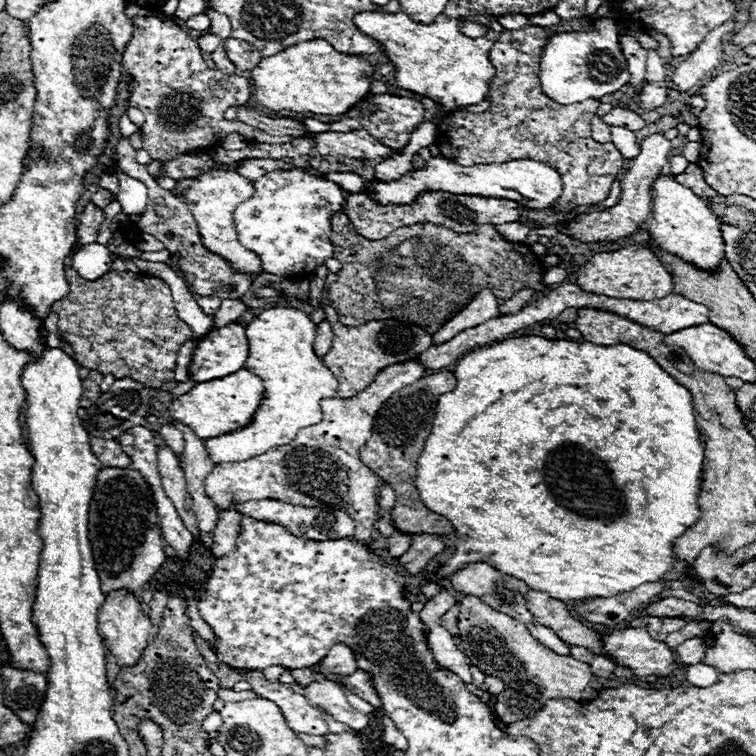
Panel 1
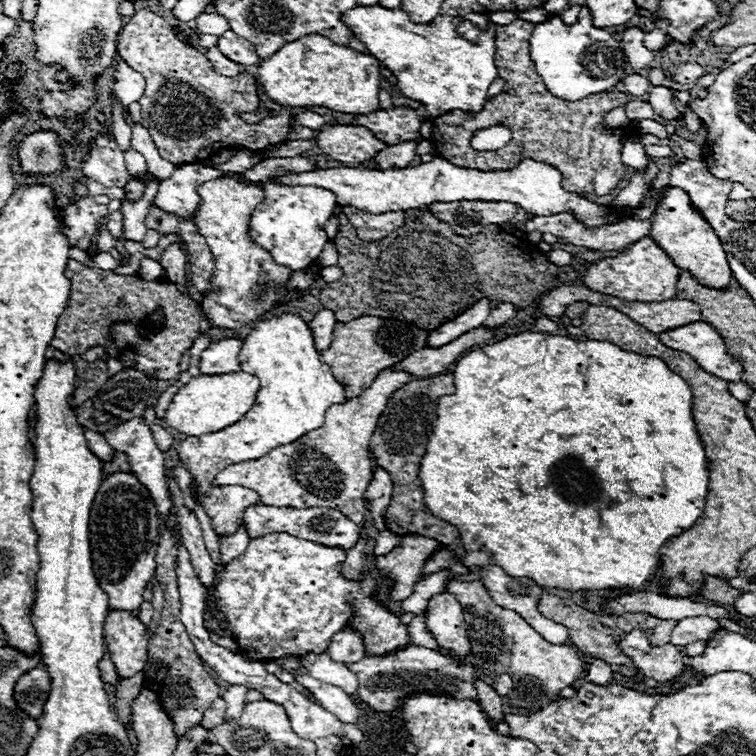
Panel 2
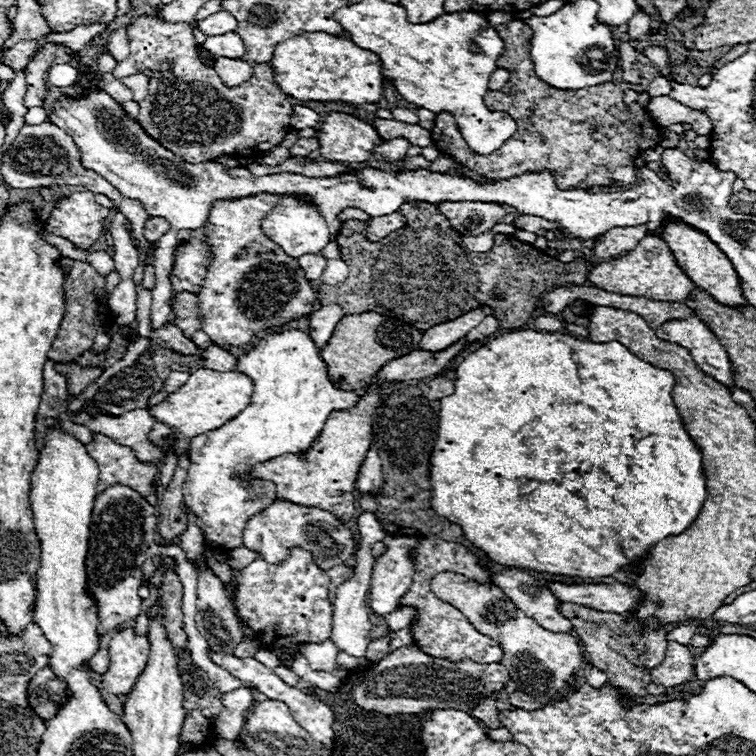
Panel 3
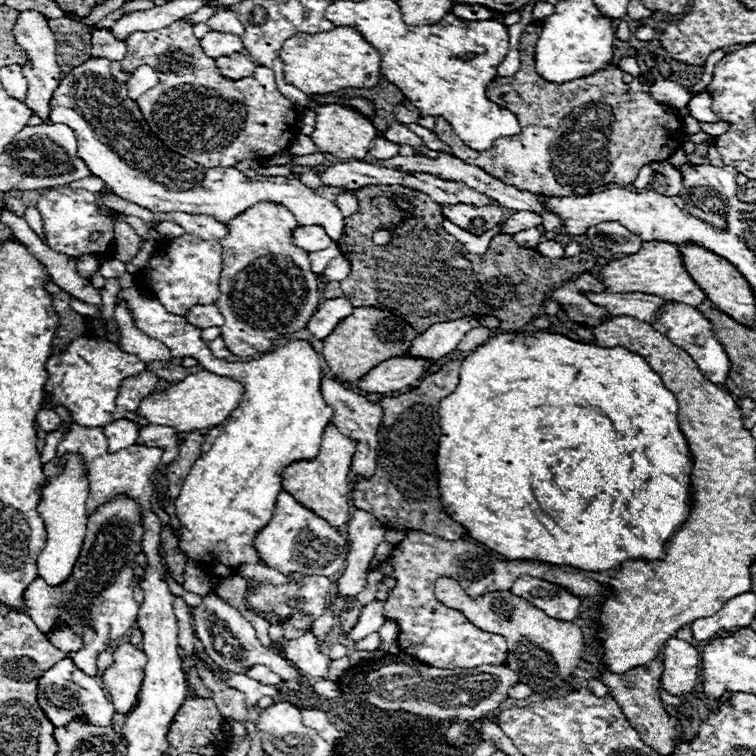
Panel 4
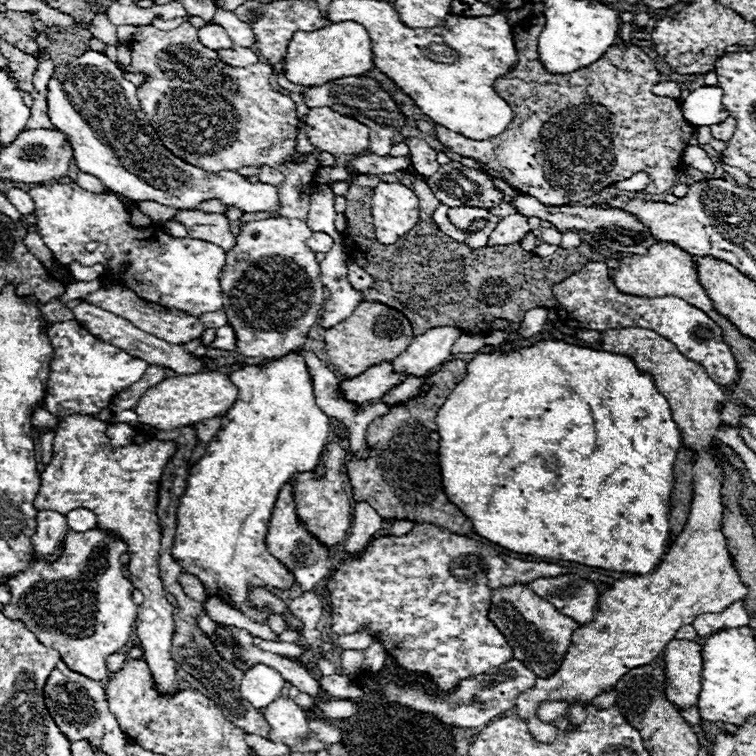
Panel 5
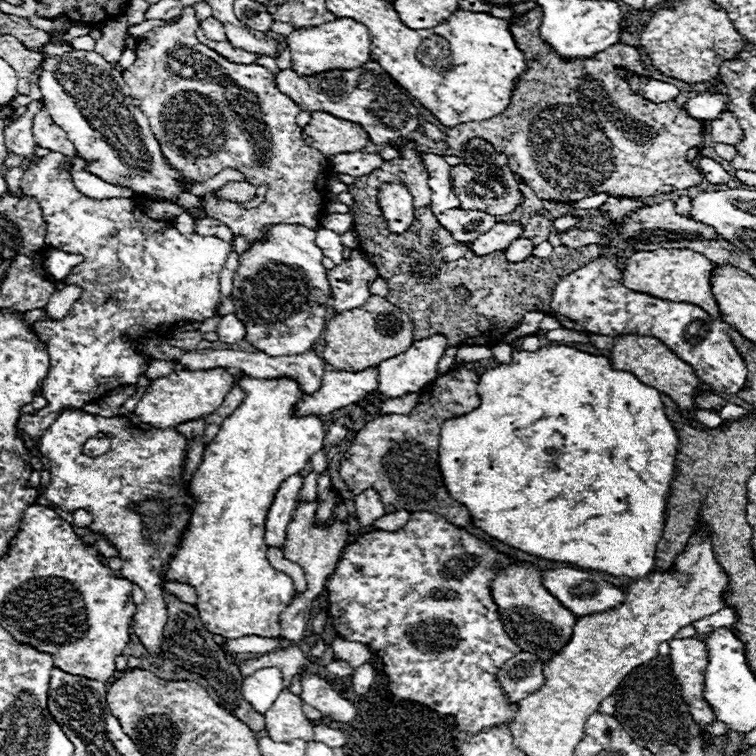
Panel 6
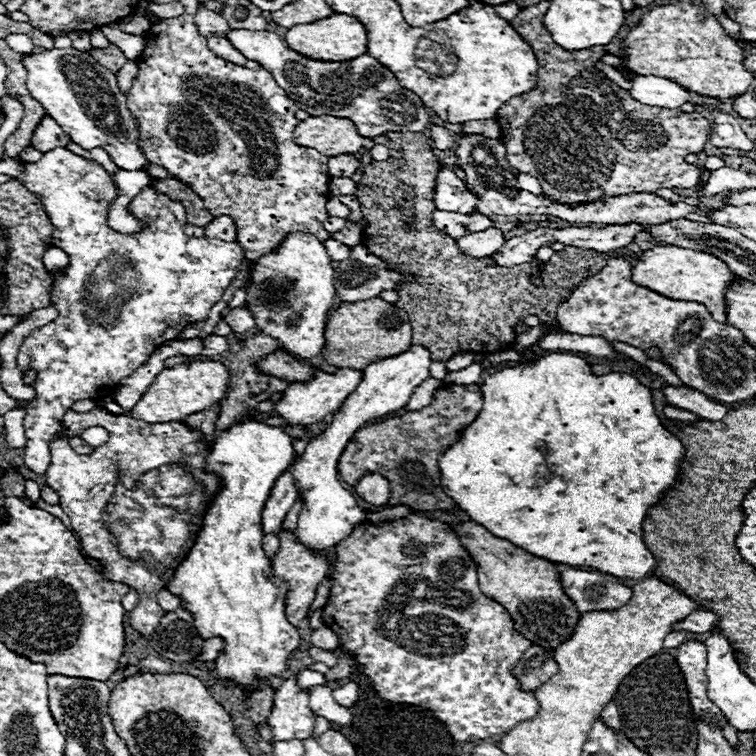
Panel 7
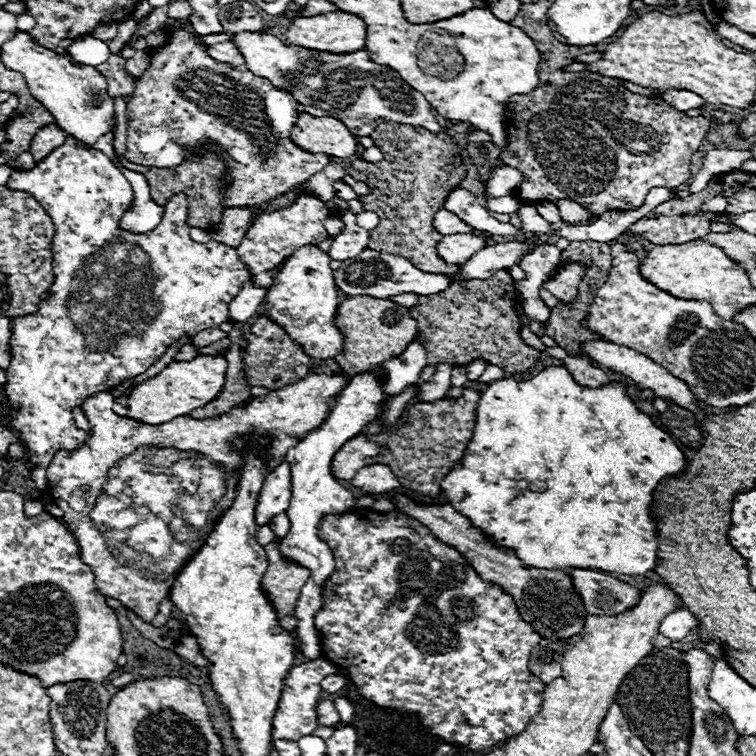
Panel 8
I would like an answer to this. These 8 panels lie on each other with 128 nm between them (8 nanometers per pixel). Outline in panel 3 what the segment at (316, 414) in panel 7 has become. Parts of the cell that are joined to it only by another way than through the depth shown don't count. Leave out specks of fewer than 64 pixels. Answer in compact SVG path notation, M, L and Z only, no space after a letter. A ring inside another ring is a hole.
M462 338L456 344L452 344L446 350L440 352L410 352L410 356L402 356L402 360L390 360L390 364L382 366L382 372L378 372L380 382L392 382L392 380L422 380L434 374L440 374L446 364L466 346L468 342Z

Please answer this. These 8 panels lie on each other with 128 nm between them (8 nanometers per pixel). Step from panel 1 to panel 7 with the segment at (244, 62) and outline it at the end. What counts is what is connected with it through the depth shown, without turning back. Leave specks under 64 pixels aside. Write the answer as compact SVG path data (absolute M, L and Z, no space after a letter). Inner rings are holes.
M200 8L198 10L198 16L196 16L196 26L198 26L198 32L206 38L206 36L226 36L230 26L228 22L222 18L222 14L218 12L212 12L212 10L206 10L206 8Z

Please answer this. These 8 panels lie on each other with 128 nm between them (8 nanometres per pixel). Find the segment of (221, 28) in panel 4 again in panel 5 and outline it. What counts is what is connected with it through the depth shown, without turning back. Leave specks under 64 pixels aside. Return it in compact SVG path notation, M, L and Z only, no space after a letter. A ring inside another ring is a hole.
M216 10L212 22L216 22L218 26L222 26L228 32L228 36L234 40L234 46L246 46L246 48L250 48L254 44L254 34L252 34L250 26L244 24L242 20L238 20L234 12Z

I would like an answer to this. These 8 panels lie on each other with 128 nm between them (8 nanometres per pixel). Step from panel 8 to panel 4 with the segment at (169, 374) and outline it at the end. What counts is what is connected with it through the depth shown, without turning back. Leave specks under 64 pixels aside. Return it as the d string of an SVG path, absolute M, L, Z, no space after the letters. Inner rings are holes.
M200 370L196 374L186 376L184 380L168 386L162 392L150 394L144 402L142 408L138 408L138 414L144 416L150 424L160 424L160 426L172 426L178 432L190 434L194 430L210 430L222 424L230 416L232 410L238 408L240 400L244 396L244 386L232 378L218 376L208 370Z

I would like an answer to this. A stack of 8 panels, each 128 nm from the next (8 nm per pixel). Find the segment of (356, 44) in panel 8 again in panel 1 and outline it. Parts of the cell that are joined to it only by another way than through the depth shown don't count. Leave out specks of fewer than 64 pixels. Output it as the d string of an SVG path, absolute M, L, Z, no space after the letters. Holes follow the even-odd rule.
M308 40L262 58L252 70L252 90L258 106L270 112L314 112L338 116L370 92L372 74L374 68L364 58L340 54L326 40Z

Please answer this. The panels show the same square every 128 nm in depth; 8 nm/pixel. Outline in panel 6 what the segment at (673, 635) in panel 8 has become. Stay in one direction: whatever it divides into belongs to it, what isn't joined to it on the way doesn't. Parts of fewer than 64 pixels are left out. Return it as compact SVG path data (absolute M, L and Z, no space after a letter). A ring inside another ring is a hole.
M722 608L722 612L716 612L716 614L710 614L710 616L704 616L702 620L694 622L692 626L696 628L698 634L710 634L718 628L724 628L724 626L730 626L738 620L738 614L732 610L732 608Z

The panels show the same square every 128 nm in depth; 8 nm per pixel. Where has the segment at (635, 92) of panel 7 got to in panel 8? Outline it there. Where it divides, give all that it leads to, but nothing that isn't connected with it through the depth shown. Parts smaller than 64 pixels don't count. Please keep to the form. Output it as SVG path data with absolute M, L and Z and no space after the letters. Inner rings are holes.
M660 90L658 98L662 98L666 104L670 104L672 108L676 108L678 112L686 112L692 108L704 108L704 100L694 94L694 92L686 92L686 90Z

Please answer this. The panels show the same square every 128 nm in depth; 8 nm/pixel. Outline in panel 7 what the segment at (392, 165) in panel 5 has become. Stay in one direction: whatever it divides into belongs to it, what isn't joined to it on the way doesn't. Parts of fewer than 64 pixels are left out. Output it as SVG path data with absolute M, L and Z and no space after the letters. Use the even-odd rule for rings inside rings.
M340 154L340 156L332 156L328 160L328 170L330 176L354 176L354 172L360 168L360 160L350 156L350 154Z

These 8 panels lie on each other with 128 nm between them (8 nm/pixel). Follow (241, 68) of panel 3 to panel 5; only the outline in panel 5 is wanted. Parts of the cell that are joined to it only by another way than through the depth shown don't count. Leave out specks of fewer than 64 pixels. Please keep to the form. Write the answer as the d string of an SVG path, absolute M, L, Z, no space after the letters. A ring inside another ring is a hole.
M234 46L226 52L218 52L220 60L234 66L234 68L246 68L250 64L256 64L258 62L258 54L250 48L240 48L240 46Z

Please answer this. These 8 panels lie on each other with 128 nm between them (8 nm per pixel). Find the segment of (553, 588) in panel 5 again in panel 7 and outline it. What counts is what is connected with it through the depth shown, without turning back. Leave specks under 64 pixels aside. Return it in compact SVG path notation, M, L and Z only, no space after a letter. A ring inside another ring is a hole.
M568 568L560 572L562 590L570 600L574 600L578 612L592 612L592 610L618 610L622 608L632 590L604 580L598 572L586 572Z

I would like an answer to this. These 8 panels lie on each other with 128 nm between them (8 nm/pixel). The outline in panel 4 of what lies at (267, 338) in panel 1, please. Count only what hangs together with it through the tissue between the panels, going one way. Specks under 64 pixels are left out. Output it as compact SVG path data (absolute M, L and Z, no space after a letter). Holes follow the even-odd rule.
M122 288L122 292L118 294L118 300L128 300L128 306L132 310L132 318L134 318L136 326L144 334L166 344L174 358L194 358L208 372L234 378L242 386L246 386L242 404L220 426L208 430L208 434L204 436L202 448L200 448L200 458L194 462L190 474L184 478L180 496L174 504L176 504L176 516L182 524L180 550L184 554L200 560L212 576L226 578L244 562L252 562L252 564L262 562L258 558L258 552L252 546L252 538L272 518L276 496L282 490L280 470L294 460L310 460L310 458L318 456L324 428L326 428L326 424L330 424L330 420L334 416L334 408L324 402L322 392L320 392L322 366L320 366L318 352L312 348L310 342L284 338L272 352L262 354L258 360L250 360L244 364L242 362L224 362L224 360L218 360L212 356L206 342L200 338L202 330L194 328L192 324L186 324L186 320L182 320L182 316L166 312L164 306L156 298L148 298L146 292L142 292L138 288Z

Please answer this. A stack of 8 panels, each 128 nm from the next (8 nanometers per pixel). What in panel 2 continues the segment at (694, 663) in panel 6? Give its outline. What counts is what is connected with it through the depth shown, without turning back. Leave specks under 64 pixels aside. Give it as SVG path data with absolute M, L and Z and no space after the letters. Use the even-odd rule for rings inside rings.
M644 630L628 632L618 640L618 648L634 660L634 666L646 676L658 682L676 678L684 670L682 654L674 644L652 646Z

